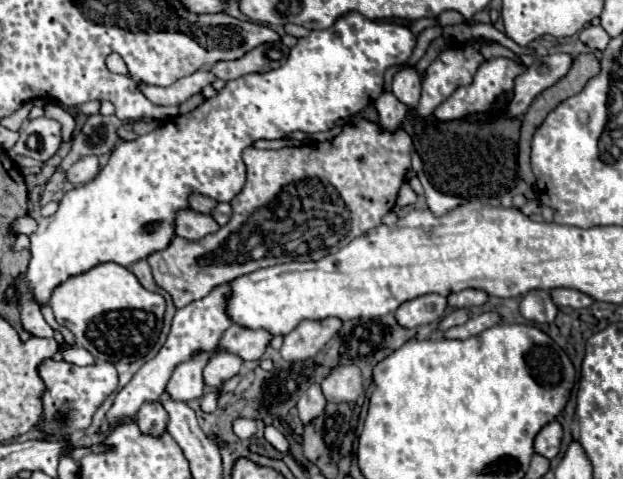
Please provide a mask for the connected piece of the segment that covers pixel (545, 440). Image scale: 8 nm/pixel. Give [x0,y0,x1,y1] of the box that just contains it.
[535,420,563,458]

